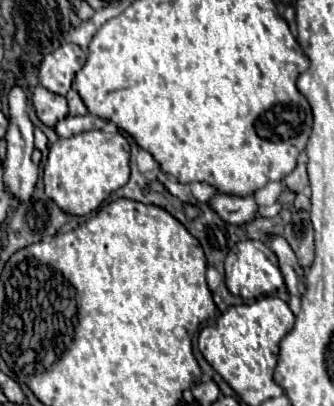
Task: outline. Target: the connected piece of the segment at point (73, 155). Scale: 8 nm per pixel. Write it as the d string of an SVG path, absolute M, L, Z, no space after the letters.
M90 130L72 138L58 138L50 146L50 154L44 164L46 196L52 198L62 212L72 216L86 216L128 182L128 162L130 144L120 132L110 134L102 130Z

